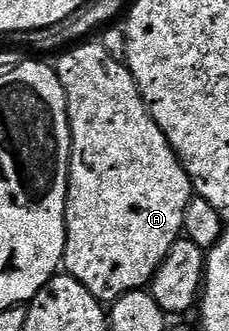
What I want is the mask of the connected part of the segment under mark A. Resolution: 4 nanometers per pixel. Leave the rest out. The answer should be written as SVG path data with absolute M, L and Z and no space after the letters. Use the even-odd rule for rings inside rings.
M85 41L80 45L70 46L58 59L61 60L55 63L55 70L65 90L65 100L69 110L69 132L71 133L69 188L65 202L65 258L63 267L72 279L84 285L87 293L91 293L101 300L102 304L111 305L119 297L123 297L132 291L148 288L152 284L153 274L159 269L159 265L167 257L167 253L171 253L171 245L175 245L175 241L182 238L185 230L187 205L194 199L195 192L189 174L183 169L183 165L177 159L177 154L171 149L163 129L159 129L159 125L155 125L151 113L146 109L143 97L137 88L137 82L133 79L133 75L129 72L125 63L115 61L111 54L107 53L101 47L100 42L97 41Z

